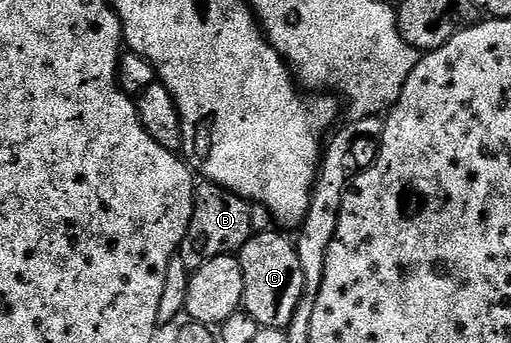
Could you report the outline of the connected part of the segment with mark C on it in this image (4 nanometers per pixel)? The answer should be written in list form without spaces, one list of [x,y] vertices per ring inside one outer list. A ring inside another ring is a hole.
[[[258,232],[255,233],[250,239],[248,239],[241,248],[243,255],[250,254],[250,266],[248,262],[248,302],[251,302],[251,306],[248,306],[248,312],[256,319],[265,319],[264,316],[267,314],[268,317],[274,318],[279,314],[282,320],[289,319],[290,315],[294,313],[294,305],[302,299],[302,293],[304,292],[304,272],[300,268],[300,256],[298,255],[297,245],[293,241],[290,242],[282,234],[274,234],[275,232]]]

